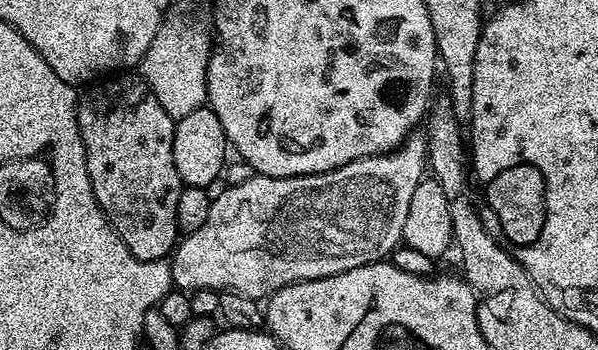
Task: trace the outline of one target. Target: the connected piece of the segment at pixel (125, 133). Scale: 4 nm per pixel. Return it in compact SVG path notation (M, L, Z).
M109 76L90 85L86 94L80 95L77 104L79 136L83 140L87 176L95 192L95 200L105 214L105 221L115 233L116 241L127 244L129 254L144 262L160 262L170 257L179 241L177 209L183 183L175 168L173 155L173 128L175 120L167 116L163 104L155 100L144 78L134 76Z

